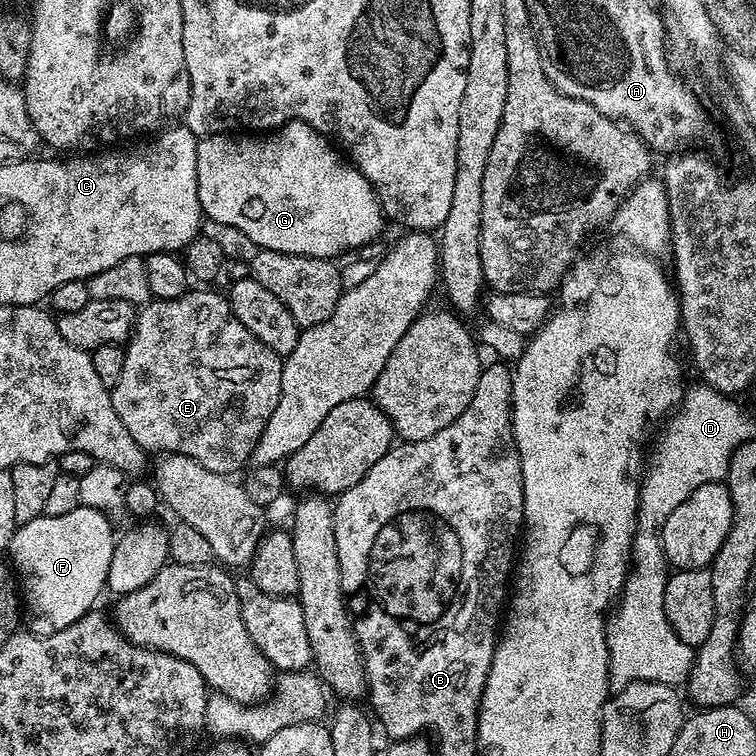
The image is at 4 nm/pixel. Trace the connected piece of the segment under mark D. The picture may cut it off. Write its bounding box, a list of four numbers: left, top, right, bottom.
[606,382,753,693]

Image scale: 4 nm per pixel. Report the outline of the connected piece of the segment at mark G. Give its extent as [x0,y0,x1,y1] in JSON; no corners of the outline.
[196,120,386,260]

